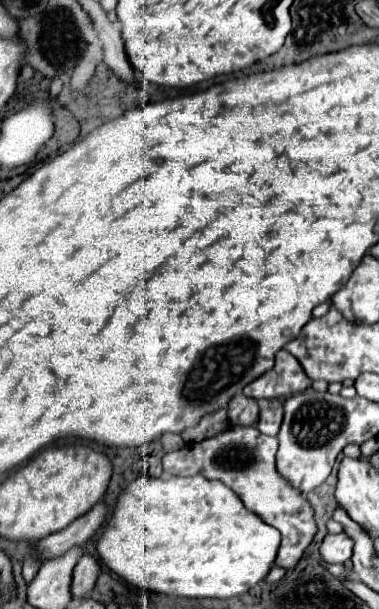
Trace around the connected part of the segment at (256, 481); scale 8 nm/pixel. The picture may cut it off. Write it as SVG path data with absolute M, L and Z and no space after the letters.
M232 425L230 429L206 441L188 443L186 447L174 453L166 453L162 457L162 465L164 465L164 471L168 471L170 475L196 475L196 469L198 469L200 475L226 483L234 493L238 493L246 509L254 511L258 517L262 517L262 521L266 521L268 525L276 527L282 533L276 565L290 571L302 559L318 527L314 521L314 509L310 501L302 497L302 493L298 493L298 489L294 489L278 473L276 449L278 449L278 439L260 433L256 425L250 425L250 427Z

